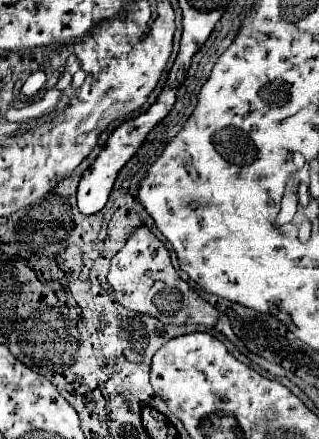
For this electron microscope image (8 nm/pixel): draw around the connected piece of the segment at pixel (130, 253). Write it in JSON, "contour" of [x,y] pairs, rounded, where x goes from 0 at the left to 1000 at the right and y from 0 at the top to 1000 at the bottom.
{"contour":[[[455,515],[429,519],[404,538],[398,556],[354,583],[335,638],[361,661],[367,683],[417,711],[486,720],[511,738],[649,738],[674,743],[680,752],[687,711],[649,692],[580,638],[567,638],[561,620],[536,601],[530,569]]]}

